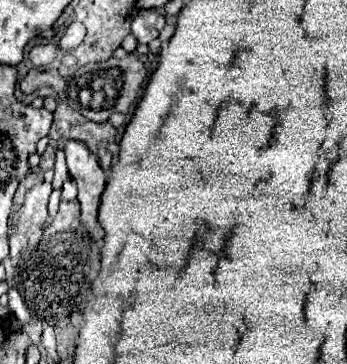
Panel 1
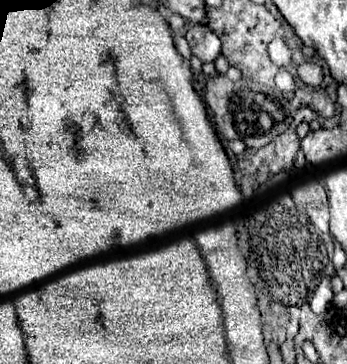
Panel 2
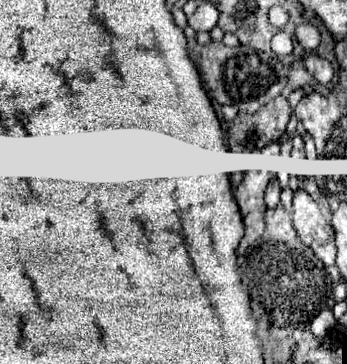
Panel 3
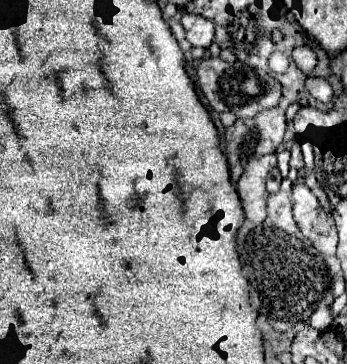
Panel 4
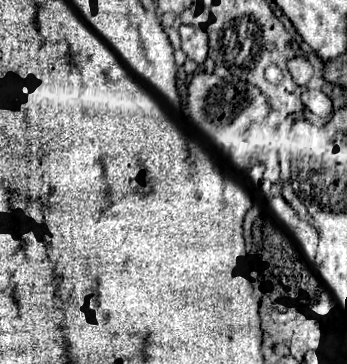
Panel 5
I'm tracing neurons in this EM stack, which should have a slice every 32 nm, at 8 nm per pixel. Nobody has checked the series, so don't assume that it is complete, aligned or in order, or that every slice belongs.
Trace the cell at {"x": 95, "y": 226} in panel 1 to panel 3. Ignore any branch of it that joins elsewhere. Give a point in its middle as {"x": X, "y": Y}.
{"x": 249, "y": 197}

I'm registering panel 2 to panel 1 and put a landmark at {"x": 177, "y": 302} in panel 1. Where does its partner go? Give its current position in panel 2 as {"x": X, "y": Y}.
{"x": 163, "y": 281}

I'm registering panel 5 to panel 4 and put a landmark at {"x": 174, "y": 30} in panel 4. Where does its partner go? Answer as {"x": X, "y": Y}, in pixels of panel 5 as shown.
{"x": 172, "y": 39}

